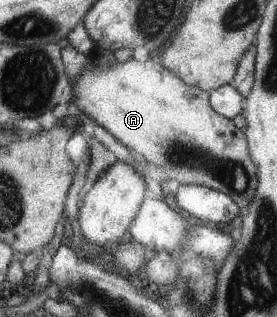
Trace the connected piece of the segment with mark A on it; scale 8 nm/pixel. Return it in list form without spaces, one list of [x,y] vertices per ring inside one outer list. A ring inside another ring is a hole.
[[[152,55],[145,62],[132,57],[124,63],[115,62],[104,69],[92,61],[90,68],[86,66],[82,70],[82,76],[76,80],[76,84],[69,86],[68,101],[70,114],[88,116],[94,120],[137,158],[161,166],[168,180],[174,179],[182,186],[206,186],[228,194],[245,212],[256,194],[256,166],[248,152],[245,132],[236,128],[233,120],[216,114],[209,104],[208,96],[208,92],[182,82],[163,66],[156,55]]]

